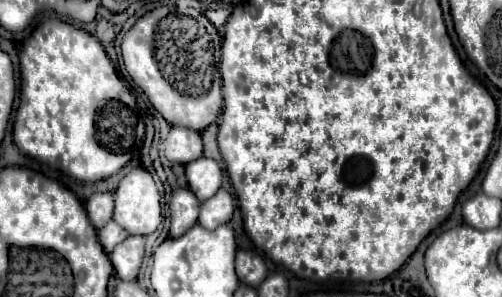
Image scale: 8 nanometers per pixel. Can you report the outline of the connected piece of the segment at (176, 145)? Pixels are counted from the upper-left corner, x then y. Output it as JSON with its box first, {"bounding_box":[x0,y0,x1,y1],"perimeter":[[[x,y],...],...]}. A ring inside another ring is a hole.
{"bounding_box":[162,127,202,165],"perimeter":[[[170,127],[170,133],[162,143],[162,151],[168,161],[186,165],[202,155],[202,137],[198,131],[186,127]]]}

